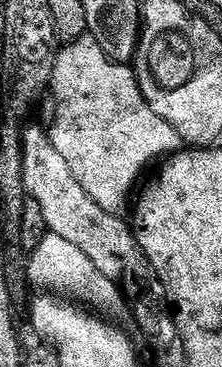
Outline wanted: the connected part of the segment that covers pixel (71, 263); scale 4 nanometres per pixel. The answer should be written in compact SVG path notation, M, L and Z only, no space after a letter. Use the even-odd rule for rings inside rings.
M48 232L46 238L38 247L29 254L28 269L25 268L27 284L38 289L37 292L48 295L59 295L66 293L80 299L94 294L94 305L101 309L104 316L113 326L120 328L123 332L130 333L134 327L133 310L120 291L116 282L106 278L98 267L74 243Z

